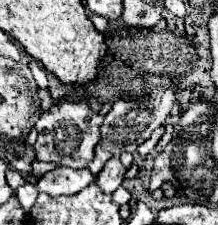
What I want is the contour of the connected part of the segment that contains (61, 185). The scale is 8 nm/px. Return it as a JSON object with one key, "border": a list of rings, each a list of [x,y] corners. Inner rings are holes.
{"border":[[[57,167],[49,173],[45,173],[37,183],[39,193],[47,193],[51,197],[59,195],[75,195],[83,187],[95,181],[95,175],[91,175],[89,169],[69,169],[69,167]]]}

